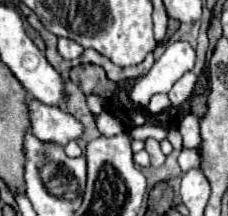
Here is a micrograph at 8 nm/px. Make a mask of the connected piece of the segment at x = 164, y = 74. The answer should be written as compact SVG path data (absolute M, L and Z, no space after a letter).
M174 41L166 45L160 59L152 65L152 69L136 81L130 99L136 105L146 107L150 97L156 93L168 93L172 85L186 73L192 71L196 61L196 51L188 41Z

